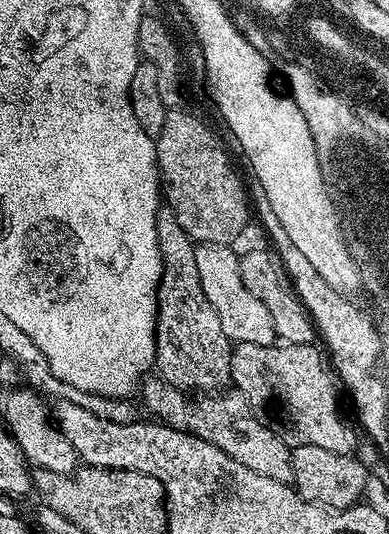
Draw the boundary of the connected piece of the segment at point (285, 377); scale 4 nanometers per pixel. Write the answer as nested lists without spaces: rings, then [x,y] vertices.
[[[240,342],[231,352],[231,381],[234,389],[243,395],[247,405],[260,415],[266,416],[271,429],[281,435],[288,446],[292,448],[312,446],[313,448],[325,448],[325,452],[351,454],[356,449],[357,437],[355,438],[354,432],[339,419],[339,398],[335,395],[337,382],[325,358],[325,363],[323,363],[317,347],[320,350],[320,347],[315,344],[310,346],[288,346],[286,344],[262,346]]]

